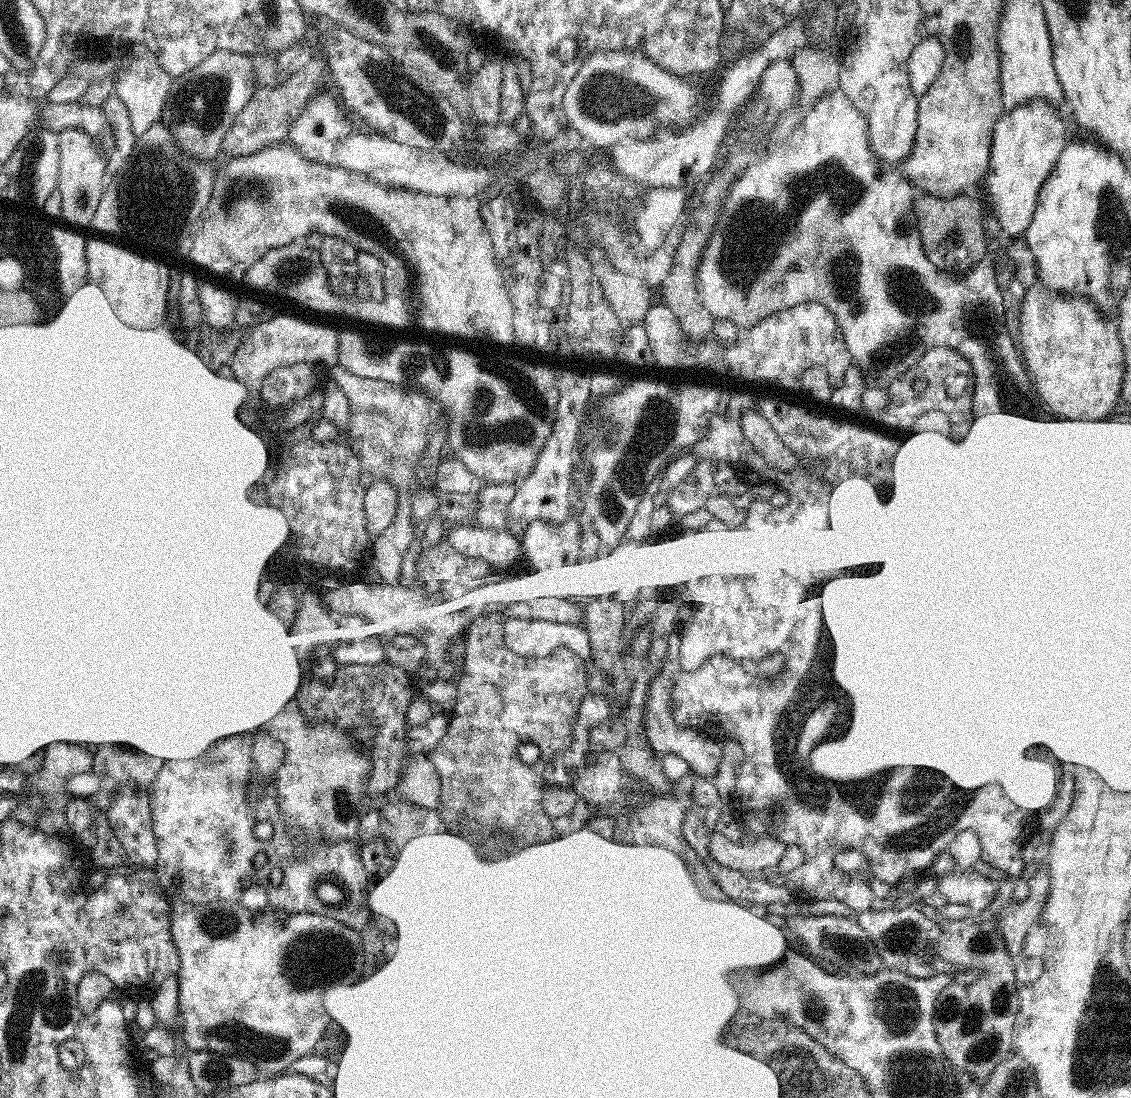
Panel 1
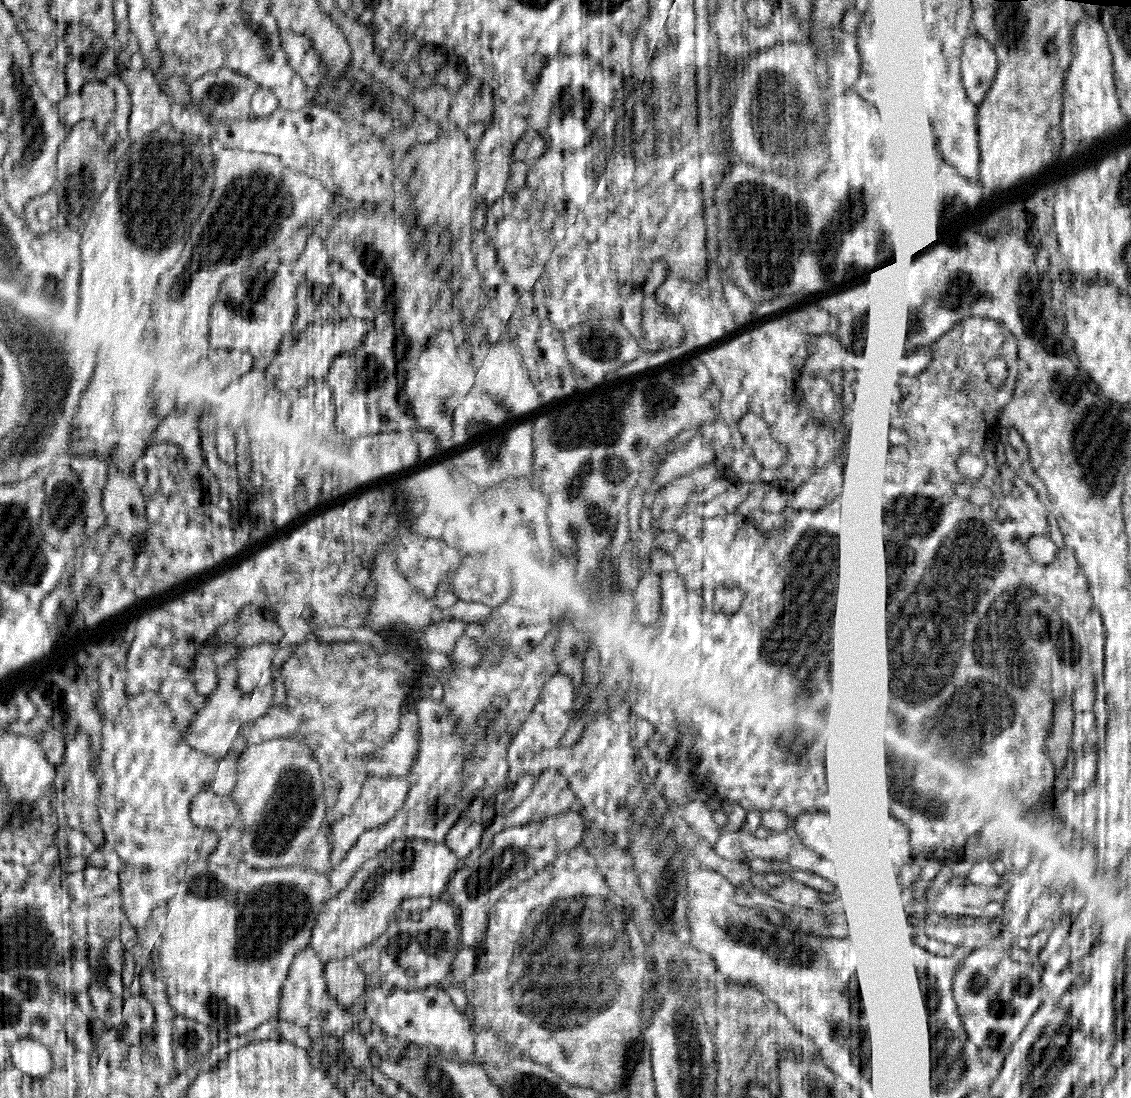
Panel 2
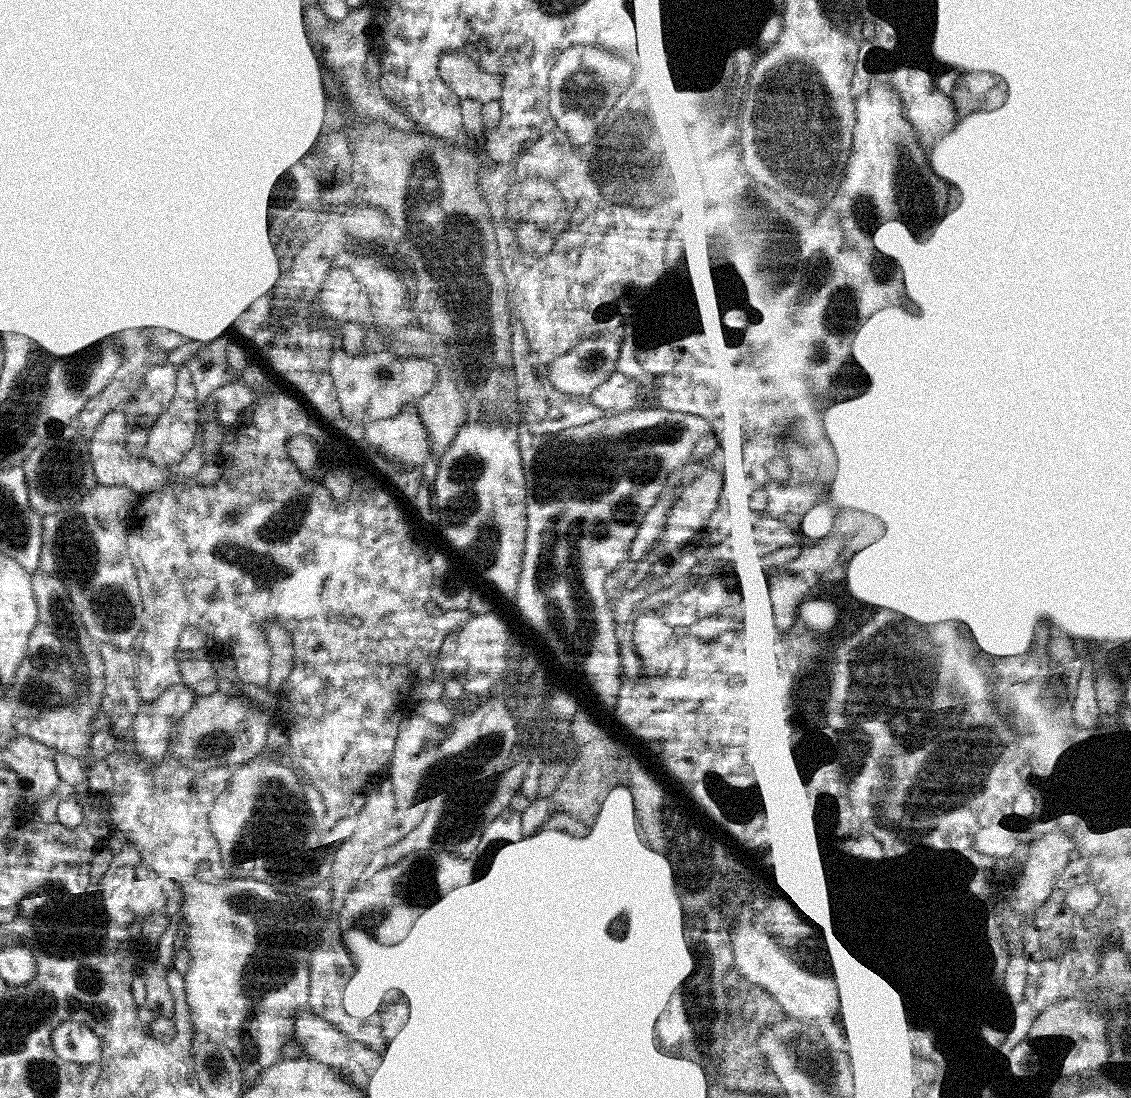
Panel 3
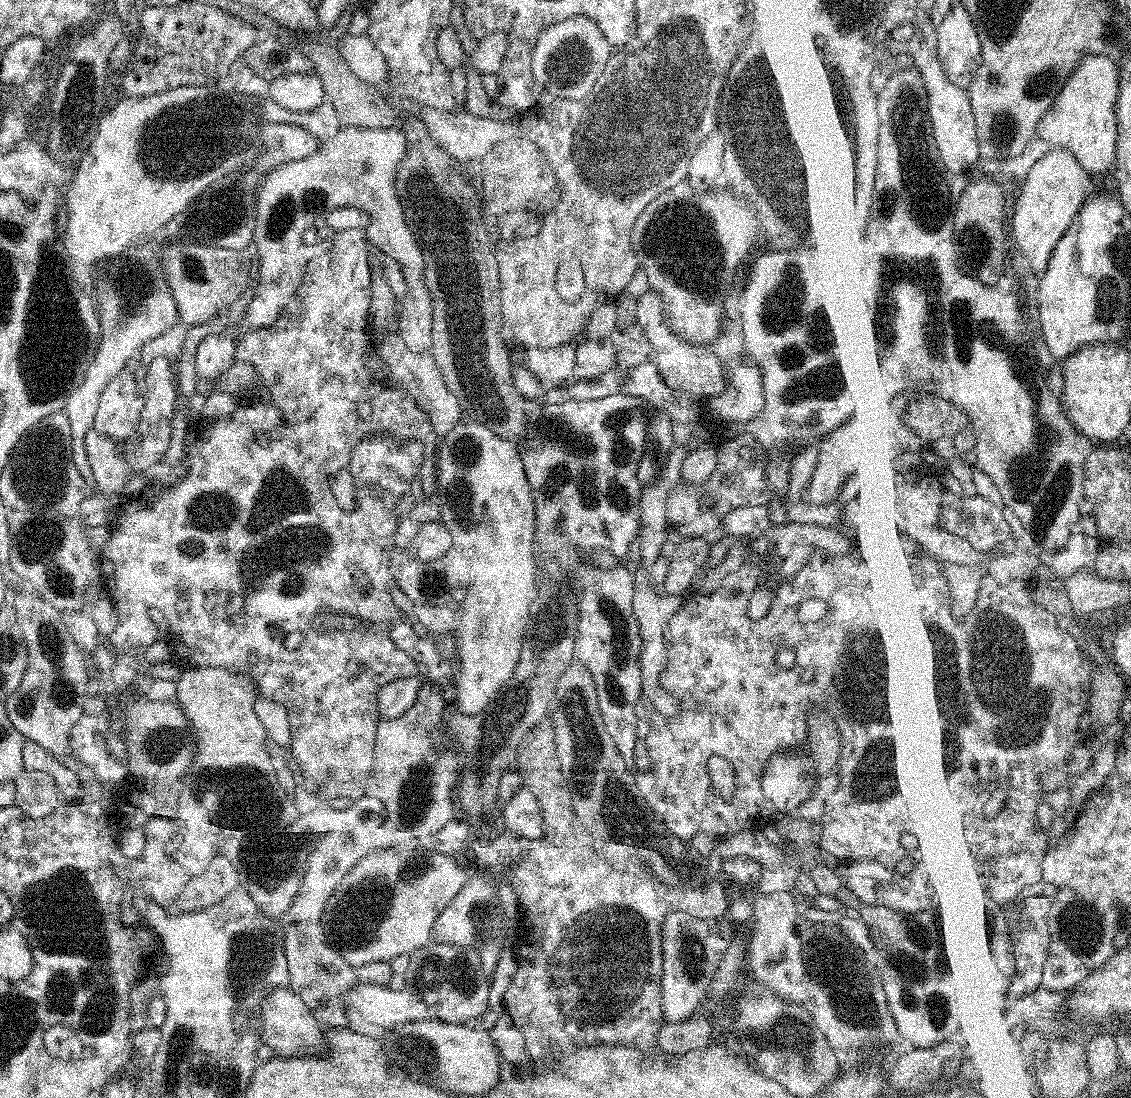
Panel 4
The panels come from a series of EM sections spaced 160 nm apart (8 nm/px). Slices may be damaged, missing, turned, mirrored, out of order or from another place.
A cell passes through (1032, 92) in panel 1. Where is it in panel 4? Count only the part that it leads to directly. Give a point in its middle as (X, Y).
(1083, 120)

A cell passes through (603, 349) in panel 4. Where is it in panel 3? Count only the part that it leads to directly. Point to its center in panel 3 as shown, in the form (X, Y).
(758, 395)

